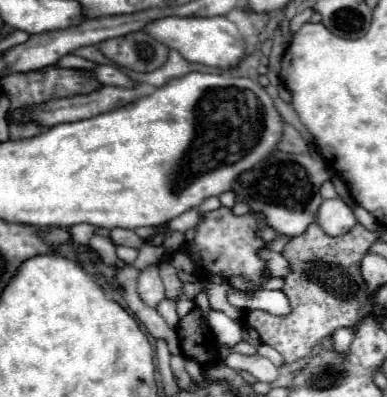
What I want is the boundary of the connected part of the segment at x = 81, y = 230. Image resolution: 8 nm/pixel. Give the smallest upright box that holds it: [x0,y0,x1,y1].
[71,225,97,245]

